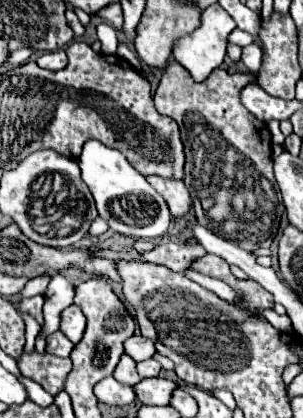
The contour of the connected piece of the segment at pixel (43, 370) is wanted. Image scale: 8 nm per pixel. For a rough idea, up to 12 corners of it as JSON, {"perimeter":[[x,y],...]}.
{"perimeter":[[24,352],[22,376],[52,396],[64,390],[70,358]]}

